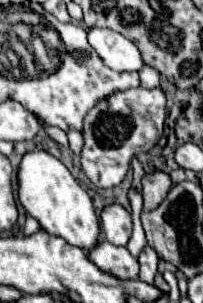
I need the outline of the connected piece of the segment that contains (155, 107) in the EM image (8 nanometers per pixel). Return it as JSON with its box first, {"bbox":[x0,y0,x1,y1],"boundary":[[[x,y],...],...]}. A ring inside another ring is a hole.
{"bbox":[81,88,165,188],"boundary":[[[129,88],[99,100],[83,120],[83,150],[81,168],[97,188],[115,188],[127,174],[131,158],[139,152],[149,152],[163,134],[165,94],[161,88]]]}

